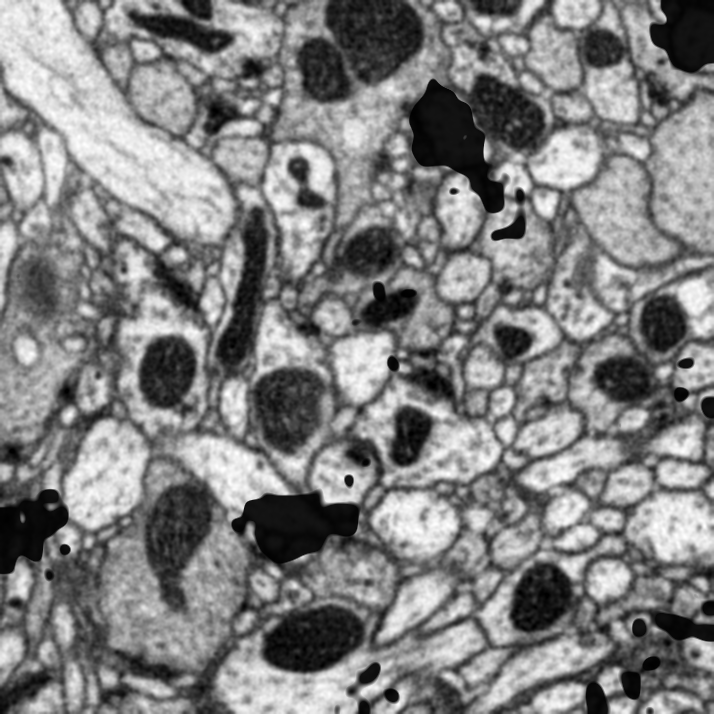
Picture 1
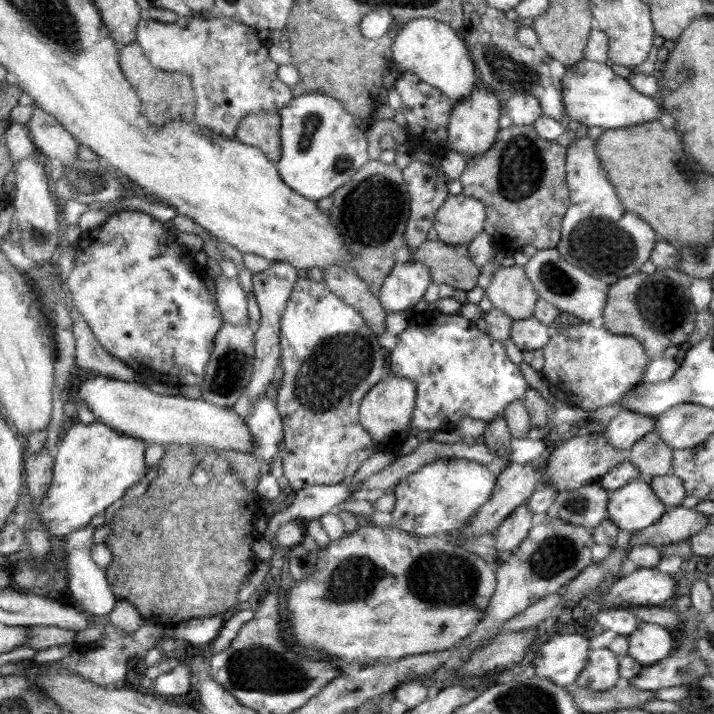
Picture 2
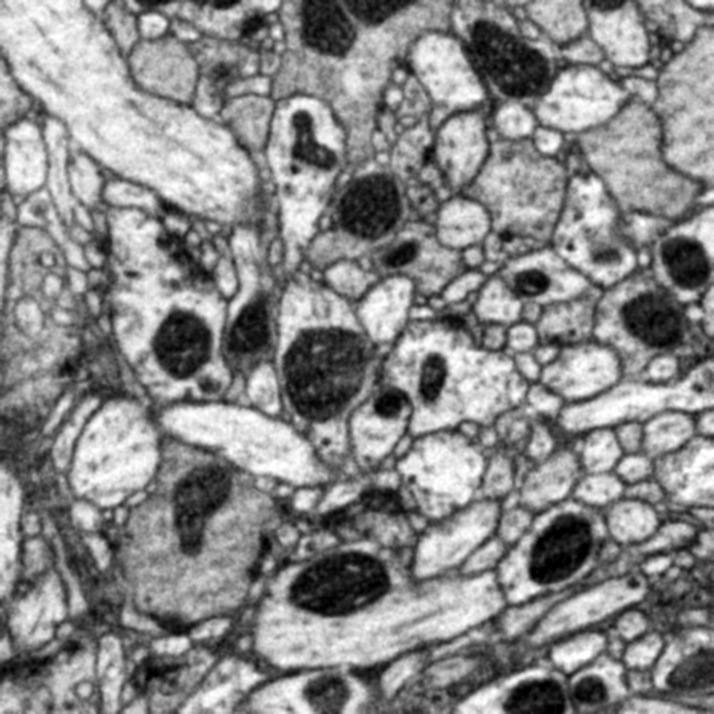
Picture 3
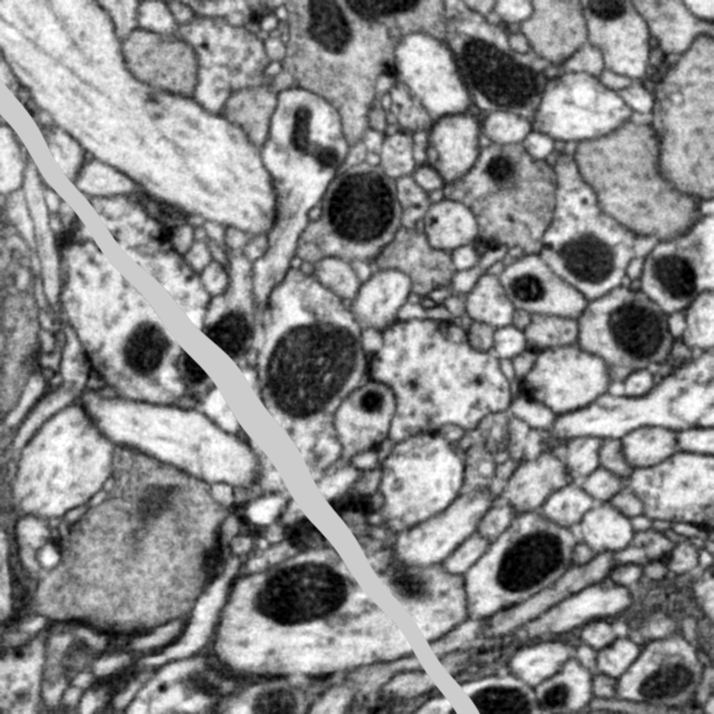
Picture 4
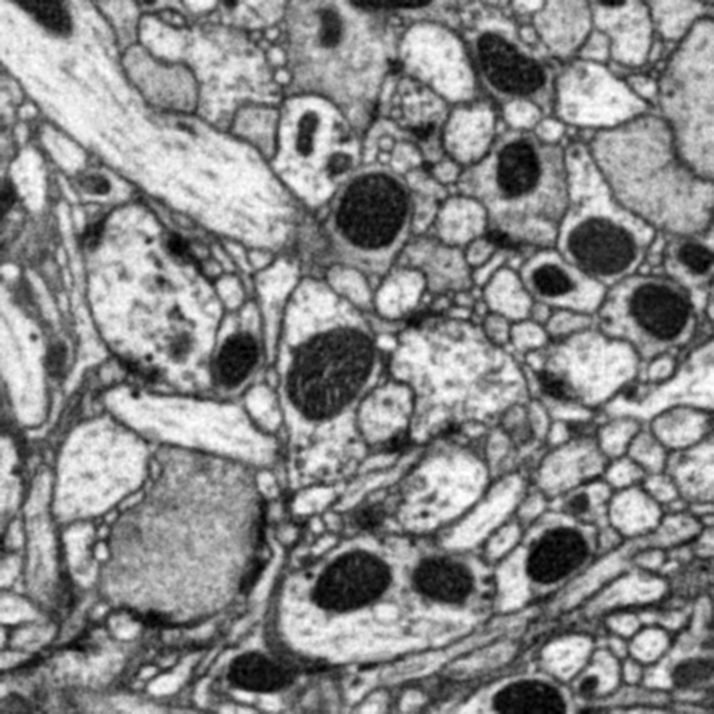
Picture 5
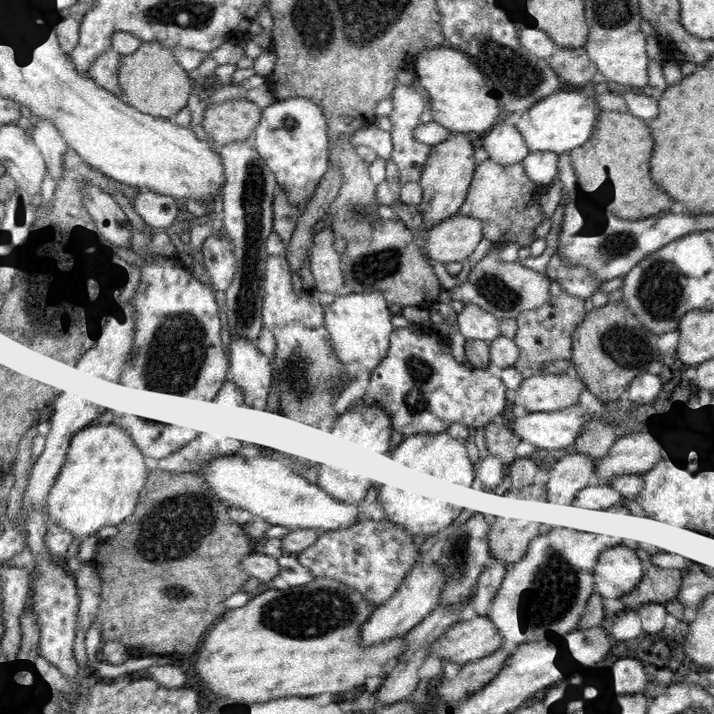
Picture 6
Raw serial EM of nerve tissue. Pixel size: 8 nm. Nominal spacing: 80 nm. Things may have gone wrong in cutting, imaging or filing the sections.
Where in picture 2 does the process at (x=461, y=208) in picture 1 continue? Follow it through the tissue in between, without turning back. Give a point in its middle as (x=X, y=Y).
(x=473, y=129)

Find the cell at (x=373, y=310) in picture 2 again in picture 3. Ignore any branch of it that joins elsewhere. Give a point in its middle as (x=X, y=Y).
(x=346, y=278)

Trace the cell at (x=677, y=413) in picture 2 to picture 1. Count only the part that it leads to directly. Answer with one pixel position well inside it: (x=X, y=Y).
(x=630, y=483)

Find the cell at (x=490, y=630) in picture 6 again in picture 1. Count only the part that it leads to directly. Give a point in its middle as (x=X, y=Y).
(x=320, y=667)

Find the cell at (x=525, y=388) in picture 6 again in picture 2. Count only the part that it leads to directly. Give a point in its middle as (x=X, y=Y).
(x=591, y=368)

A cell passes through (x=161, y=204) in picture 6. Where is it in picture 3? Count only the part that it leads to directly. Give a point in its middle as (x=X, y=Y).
(x=118, y=192)

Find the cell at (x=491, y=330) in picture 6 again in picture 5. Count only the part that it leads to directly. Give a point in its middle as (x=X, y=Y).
(x=504, y=294)

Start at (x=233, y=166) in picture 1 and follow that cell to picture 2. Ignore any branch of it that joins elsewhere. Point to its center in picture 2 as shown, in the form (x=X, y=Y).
(x=263, y=130)

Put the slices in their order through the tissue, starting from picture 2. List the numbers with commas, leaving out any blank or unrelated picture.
2, 5, 4, 3, 1, 6

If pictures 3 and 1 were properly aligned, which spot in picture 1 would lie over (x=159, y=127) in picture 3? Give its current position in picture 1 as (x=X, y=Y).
(x=155, y=158)

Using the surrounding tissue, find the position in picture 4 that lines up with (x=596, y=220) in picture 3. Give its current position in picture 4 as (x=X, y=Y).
(x=583, y=230)

